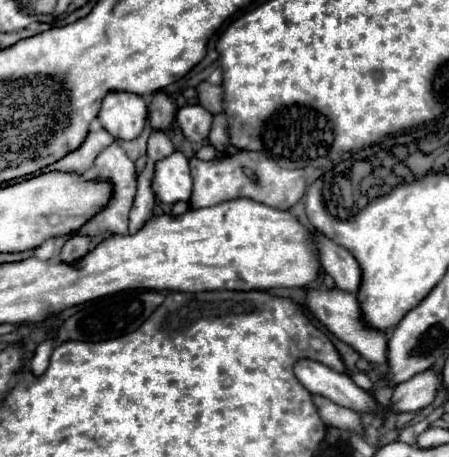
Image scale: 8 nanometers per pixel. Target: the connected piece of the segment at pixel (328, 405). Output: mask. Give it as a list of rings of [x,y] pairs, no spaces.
[[[311,395],[311,397],[313,397],[313,403],[317,407],[317,413],[319,413],[319,417],[325,425],[337,427],[337,429],[343,429],[343,431],[353,429],[359,435],[363,435],[363,427],[361,427],[361,421],[359,421],[355,411],[341,407],[337,403],[333,403],[331,399],[323,397],[323,395]]]

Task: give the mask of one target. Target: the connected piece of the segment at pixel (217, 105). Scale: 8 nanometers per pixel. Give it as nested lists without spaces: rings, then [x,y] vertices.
[[[201,81],[197,83],[197,97],[199,97],[199,105],[203,105],[209,113],[221,113],[223,111],[223,87],[221,85],[213,85],[209,81]]]

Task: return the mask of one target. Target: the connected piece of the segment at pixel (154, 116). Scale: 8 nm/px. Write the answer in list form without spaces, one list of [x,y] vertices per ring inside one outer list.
[[[157,91],[149,97],[147,111],[149,111],[147,119],[153,129],[163,129],[165,133],[171,133],[171,123],[175,119],[175,105],[163,91]]]

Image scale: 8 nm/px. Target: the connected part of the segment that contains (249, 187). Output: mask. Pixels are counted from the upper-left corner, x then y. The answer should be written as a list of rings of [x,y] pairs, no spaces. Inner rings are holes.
[[[237,151],[233,155],[225,155],[223,159],[213,159],[213,161],[201,161],[193,157],[189,161],[189,167],[191,167],[191,177],[193,177],[193,193],[191,193],[189,205],[193,209],[213,207],[223,201],[231,201],[235,197],[251,197],[259,203],[285,211],[305,195],[308,180],[306,173],[310,171],[310,167],[285,169],[277,161],[267,159],[255,151]],[[243,169],[251,169],[253,177],[245,175]]]

